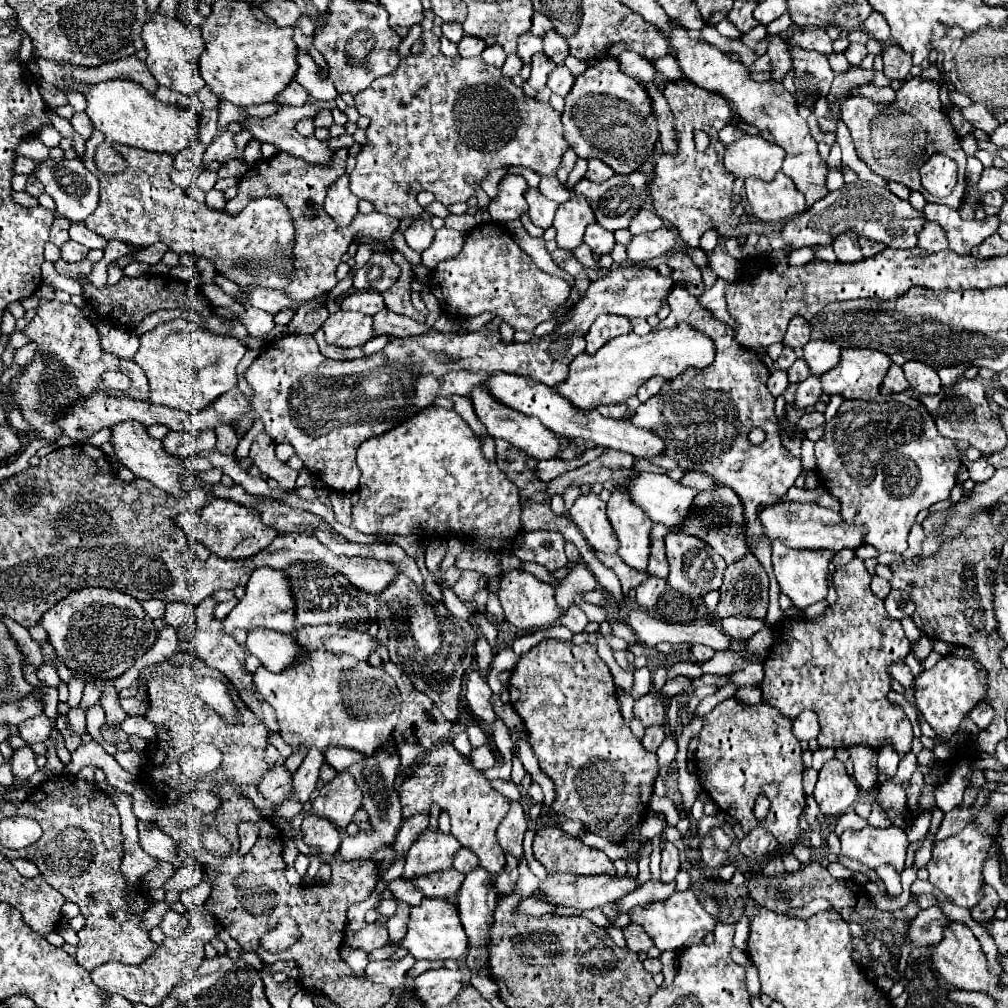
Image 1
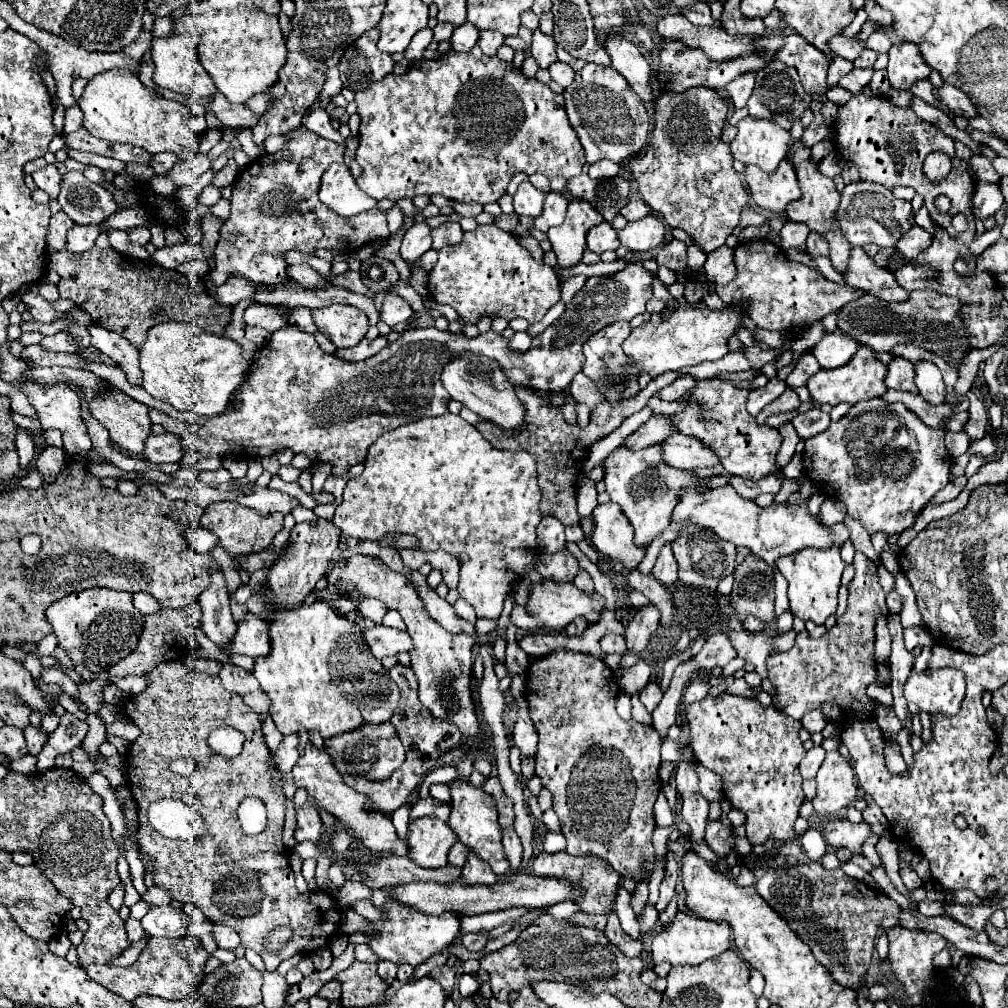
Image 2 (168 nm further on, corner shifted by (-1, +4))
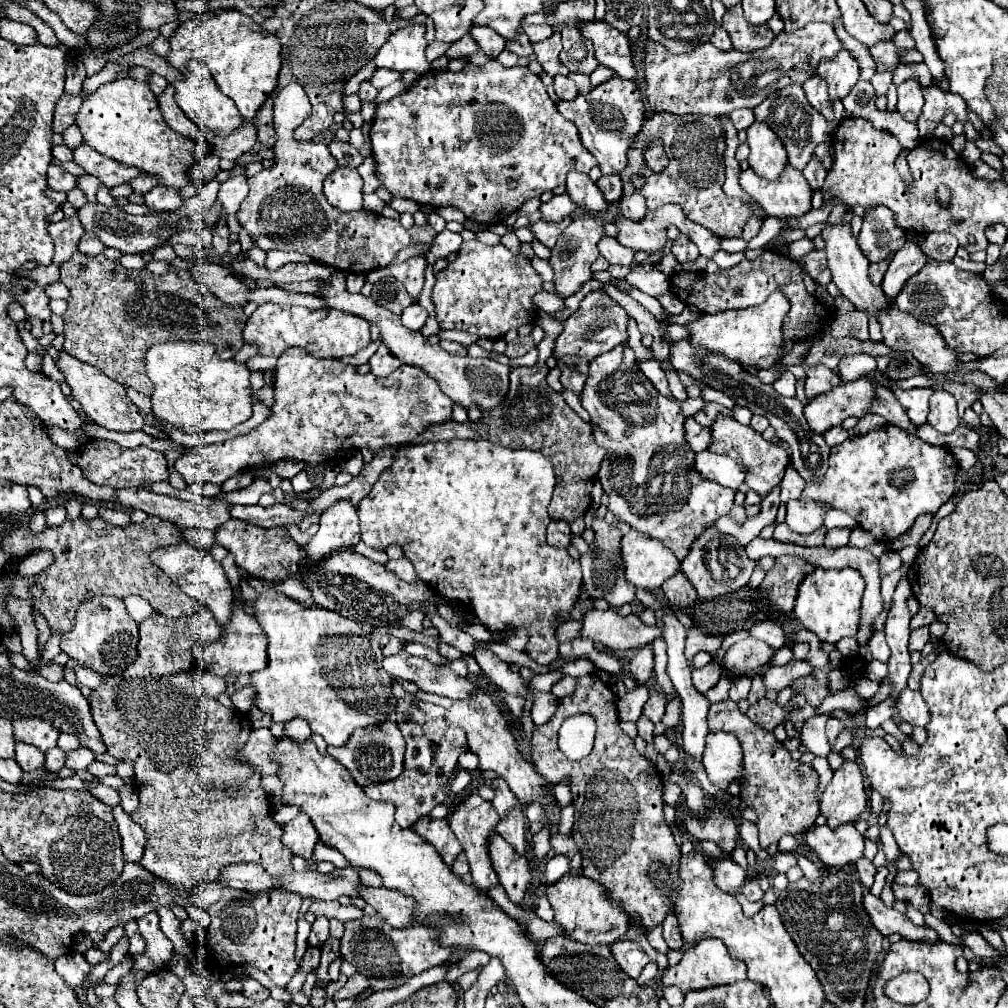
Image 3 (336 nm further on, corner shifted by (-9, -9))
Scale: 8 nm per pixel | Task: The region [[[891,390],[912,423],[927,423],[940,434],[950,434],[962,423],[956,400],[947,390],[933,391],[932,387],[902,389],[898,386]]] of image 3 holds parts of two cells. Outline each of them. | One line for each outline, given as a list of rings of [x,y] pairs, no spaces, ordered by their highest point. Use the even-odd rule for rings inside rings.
[[[898,386],[891,388],[900,405],[905,408],[912,423],[924,425],[929,413],[929,399],[933,394],[932,387],[916,387],[902,389]]]
[[[947,390],[933,391],[929,399],[929,408],[927,425],[933,426],[940,434],[950,434],[962,423],[957,413],[956,400]]]

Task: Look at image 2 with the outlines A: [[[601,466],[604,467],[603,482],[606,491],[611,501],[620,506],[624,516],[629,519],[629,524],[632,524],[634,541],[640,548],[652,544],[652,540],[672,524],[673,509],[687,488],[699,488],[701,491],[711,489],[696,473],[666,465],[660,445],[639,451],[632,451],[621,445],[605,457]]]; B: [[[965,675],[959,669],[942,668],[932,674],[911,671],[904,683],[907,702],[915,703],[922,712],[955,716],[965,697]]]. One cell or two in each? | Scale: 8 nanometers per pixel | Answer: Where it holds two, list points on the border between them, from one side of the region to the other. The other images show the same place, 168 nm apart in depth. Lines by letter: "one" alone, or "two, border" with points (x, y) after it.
A: one
B: one

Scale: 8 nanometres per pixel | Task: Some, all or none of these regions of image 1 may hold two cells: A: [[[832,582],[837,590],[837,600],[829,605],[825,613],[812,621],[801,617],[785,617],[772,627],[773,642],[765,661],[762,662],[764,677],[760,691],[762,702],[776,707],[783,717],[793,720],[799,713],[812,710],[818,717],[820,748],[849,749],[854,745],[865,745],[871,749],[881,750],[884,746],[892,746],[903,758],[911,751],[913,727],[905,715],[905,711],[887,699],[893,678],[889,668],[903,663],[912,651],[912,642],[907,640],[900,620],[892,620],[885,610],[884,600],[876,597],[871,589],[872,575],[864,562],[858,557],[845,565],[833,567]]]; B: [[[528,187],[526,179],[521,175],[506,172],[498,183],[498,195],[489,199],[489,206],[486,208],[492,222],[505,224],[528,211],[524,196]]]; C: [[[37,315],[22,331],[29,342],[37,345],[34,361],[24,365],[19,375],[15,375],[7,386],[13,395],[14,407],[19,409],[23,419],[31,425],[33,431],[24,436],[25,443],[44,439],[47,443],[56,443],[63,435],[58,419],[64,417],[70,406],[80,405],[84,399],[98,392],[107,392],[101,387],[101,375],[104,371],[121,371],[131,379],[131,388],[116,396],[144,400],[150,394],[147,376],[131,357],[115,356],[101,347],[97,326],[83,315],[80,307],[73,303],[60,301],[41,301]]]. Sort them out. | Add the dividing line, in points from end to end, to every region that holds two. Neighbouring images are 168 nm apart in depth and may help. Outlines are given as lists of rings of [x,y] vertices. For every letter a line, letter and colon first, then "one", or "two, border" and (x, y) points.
A: one
B: one
C: one

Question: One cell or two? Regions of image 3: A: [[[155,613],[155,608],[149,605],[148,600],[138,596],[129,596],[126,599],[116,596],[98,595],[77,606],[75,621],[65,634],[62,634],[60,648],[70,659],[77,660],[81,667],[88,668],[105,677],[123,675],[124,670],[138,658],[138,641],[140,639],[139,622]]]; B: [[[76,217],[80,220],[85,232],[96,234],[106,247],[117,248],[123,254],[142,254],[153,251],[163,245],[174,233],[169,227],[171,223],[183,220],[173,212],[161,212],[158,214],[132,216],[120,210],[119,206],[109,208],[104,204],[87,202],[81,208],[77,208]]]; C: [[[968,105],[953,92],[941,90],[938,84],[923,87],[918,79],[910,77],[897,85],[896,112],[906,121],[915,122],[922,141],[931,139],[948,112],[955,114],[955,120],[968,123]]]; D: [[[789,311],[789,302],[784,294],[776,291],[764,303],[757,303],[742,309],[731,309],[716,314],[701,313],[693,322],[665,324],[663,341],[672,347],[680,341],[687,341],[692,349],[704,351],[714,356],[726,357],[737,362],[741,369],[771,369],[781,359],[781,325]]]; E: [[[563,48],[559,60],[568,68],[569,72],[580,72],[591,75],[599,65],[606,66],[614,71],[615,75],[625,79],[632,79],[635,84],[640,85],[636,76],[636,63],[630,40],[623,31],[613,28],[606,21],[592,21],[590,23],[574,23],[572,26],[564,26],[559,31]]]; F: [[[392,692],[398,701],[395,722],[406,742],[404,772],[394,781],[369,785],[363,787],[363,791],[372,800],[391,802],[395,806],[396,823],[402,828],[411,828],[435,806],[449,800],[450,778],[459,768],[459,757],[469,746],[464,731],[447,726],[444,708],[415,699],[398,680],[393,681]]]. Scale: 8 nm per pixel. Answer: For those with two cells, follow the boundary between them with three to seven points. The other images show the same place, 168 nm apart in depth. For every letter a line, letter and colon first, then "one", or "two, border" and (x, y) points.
A: two, border (123, 599), (127, 613), (138, 623)
B: one
C: two, border (923, 87), (924, 102), (915, 123)
D: one
E: two, border (581, 24), (580, 31), (593, 44), (594, 57), (599, 64)
F: one

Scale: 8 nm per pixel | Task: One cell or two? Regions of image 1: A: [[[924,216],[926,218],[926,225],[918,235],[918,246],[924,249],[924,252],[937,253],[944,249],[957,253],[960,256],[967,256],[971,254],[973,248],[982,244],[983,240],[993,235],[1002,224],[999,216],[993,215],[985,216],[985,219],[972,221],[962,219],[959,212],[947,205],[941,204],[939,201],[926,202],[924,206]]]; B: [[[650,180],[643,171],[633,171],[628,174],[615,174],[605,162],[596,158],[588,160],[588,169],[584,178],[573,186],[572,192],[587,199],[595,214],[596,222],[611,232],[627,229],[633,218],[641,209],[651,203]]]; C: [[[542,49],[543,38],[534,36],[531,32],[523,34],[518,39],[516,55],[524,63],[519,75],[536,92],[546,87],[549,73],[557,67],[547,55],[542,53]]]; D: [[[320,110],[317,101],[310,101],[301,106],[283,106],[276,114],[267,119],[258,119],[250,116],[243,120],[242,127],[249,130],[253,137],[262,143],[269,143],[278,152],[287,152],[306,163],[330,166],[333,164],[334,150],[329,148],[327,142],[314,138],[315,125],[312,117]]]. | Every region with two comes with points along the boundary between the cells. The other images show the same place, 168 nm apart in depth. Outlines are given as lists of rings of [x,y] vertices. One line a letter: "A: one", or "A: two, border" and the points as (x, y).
A: two, border (926, 222), (934, 221), (943, 229), (948, 248)
B: two, border (616, 174), (600, 183), (583, 178)
C: two, border (541, 52), (537, 51), (531, 57), (530, 73), (526, 81)
D: two, border (311, 118), (301, 117), (294, 124), (294, 128), (303, 136), (313, 138)

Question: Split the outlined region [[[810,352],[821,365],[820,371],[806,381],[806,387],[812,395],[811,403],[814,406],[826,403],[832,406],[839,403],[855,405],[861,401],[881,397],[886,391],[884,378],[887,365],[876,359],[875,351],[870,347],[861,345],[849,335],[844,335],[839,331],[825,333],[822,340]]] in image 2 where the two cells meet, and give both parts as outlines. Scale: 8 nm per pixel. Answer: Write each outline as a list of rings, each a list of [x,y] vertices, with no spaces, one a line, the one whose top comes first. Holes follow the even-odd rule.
[[[837,331],[825,333],[822,340],[810,351],[821,365],[821,369],[836,369],[846,365],[854,357],[861,344]]]
[[[861,345],[857,349],[854,357],[846,363],[836,367],[836,369],[820,369],[818,373],[812,375],[806,381],[806,387],[810,395],[812,395],[812,402],[814,406],[820,406],[824,404],[830,404],[832,406],[839,403],[849,403],[849,405],[855,405],[861,401],[868,401],[883,396],[886,391],[886,382],[884,378],[887,372],[887,365],[876,359],[875,351]]]

